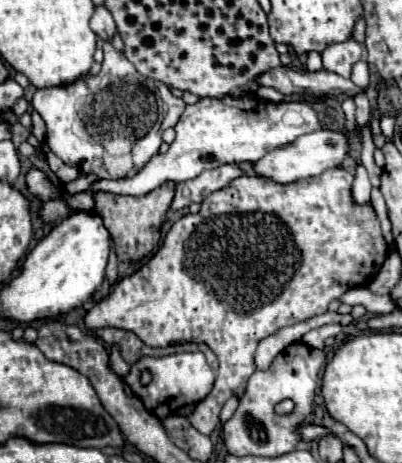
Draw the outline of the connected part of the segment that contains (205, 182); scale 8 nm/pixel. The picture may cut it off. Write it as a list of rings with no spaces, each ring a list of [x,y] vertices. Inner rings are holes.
[[[223,164],[221,168],[213,168],[213,170],[205,170],[201,172],[197,178],[187,180],[187,182],[179,182],[175,188],[175,198],[171,204],[171,210],[183,210],[185,206],[189,206],[191,202],[203,202],[209,194],[221,190],[225,184],[229,184],[229,180],[241,176],[241,170],[233,164]]]

